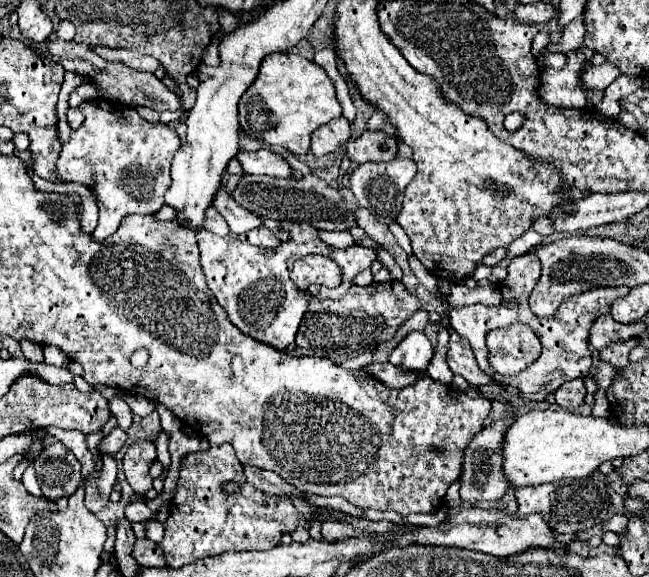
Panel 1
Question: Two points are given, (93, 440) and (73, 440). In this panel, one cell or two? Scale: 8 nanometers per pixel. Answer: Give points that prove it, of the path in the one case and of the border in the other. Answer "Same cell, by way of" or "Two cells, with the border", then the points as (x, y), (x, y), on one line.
Two cells, with the border (83, 480), (94, 470), (93, 457), (91, 456), (89, 449), (87, 448), (87, 443), (85, 442), (85, 435)

